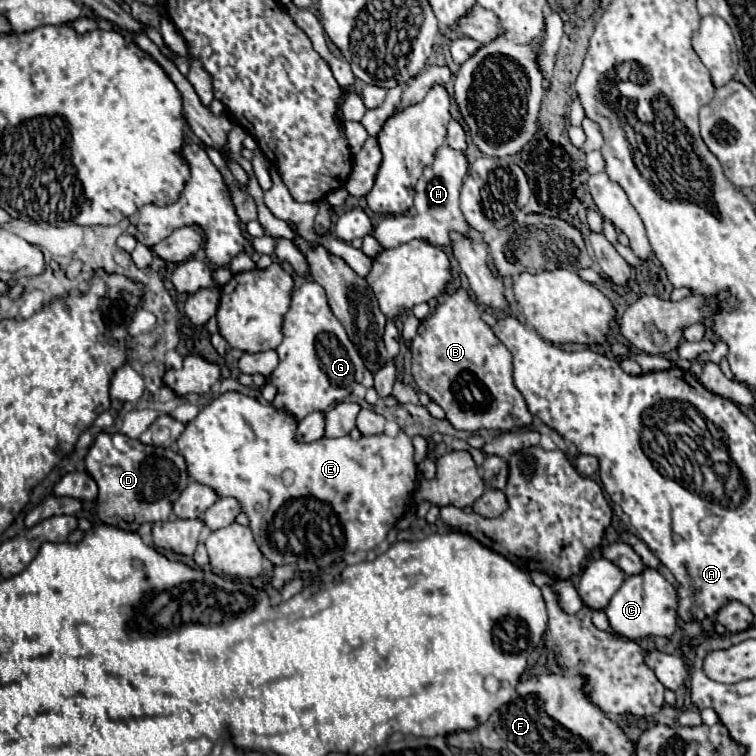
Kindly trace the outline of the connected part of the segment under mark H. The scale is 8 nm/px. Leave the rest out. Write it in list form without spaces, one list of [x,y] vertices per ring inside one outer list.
[[[443,146],[435,162],[423,170],[423,176],[419,178],[419,184],[415,186],[415,216],[395,216],[387,218],[385,222],[379,222],[373,230],[373,238],[381,244],[381,248],[397,248],[405,242],[411,242],[415,238],[427,240],[435,246],[449,248],[451,246],[451,232],[461,234],[463,238],[471,238],[471,226],[467,224],[465,216],[459,210],[459,194],[463,186],[463,176],[467,174],[467,160],[461,152]]]

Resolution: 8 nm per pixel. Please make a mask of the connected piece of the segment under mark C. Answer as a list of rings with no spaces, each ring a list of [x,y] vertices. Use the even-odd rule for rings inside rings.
[[[645,568],[639,574],[631,574],[625,578],[619,592],[611,598],[605,608],[611,628],[625,638],[637,640],[645,636],[669,636],[677,624],[677,592],[671,582],[655,568]]]

